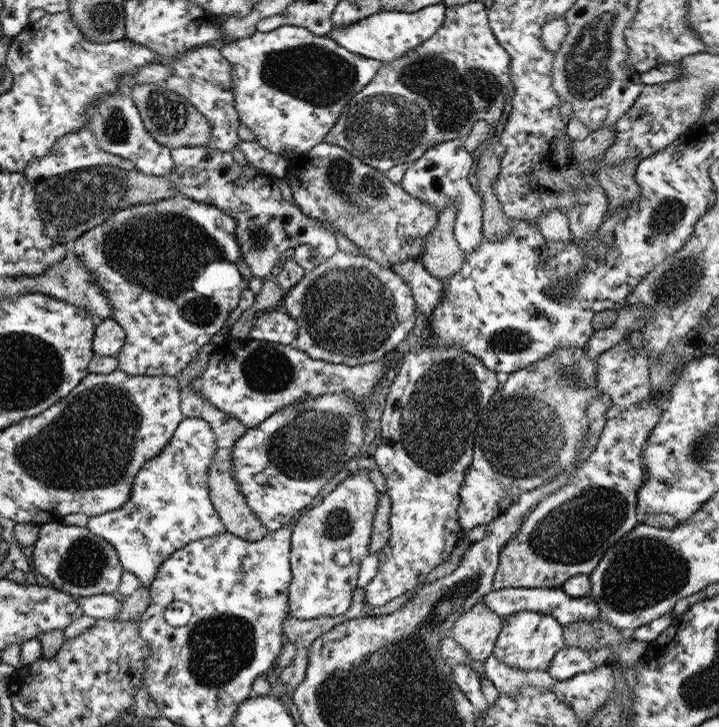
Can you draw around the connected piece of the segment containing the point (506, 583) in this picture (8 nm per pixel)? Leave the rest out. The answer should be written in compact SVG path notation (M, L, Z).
M658 403L644 408L631 407L627 411L606 420L598 436L596 448L592 454L576 468L576 476L570 484L560 488L554 494L542 498L522 520L520 532L510 540L498 562L494 575L493 590L504 588L562 588L566 580L578 574L590 574L605 555L605 552L622 536L628 534L637 524L636 498L638 490L644 486L644 468L642 467L642 450L655 424L660 420L662 410Z

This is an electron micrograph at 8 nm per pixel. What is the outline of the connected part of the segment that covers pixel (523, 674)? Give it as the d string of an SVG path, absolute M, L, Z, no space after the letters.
M493 654L485 661L483 670L486 677L493 682L502 694L516 694L526 686L536 686L541 690L551 690L555 680L546 671L510 669L500 663Z

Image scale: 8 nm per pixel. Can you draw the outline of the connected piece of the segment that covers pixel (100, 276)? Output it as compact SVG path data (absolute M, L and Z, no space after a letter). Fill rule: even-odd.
M178 194L177 196L170 197L169 199L162 199L152 203L138 204L130 208L116 212L114 215L110 215L102 224L95 226L92 230L88 230L70 245L71 250L75 252L84 265L90 269L92 277L94 277L94 283L98 283L102 289L104 289L104 295L108 297L108 301L112 303L114 307L114 314L112 318L116 322L120 323L120 326L124 329L125 338L124 346L118 354L118 369L132 374L132 376L176 376L179 372L182 372L188 363L192 359L196 358L198 351L202 350L205 344L212 341L212 336L216 332L220 331L226 323L226 318L230 316L232 312L240 302L242 293L248 289L249 282L248 276L246 276L246 270L240 268L238 263L242 262L241 251L239 250L239 244L237 244L236 238L236 219L232 216L228 216L228 213L222 212L216 205L210 203L201 203L195 201L186 196Z

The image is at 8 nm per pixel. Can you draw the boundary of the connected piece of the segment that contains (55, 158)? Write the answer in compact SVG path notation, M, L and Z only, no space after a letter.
M80 128L79 130L69 132L63 138L55 141L53 147L53 154L46 155L46 157L34 159L26 165L23 171L23 176L30 183L37 183L40 180L48 179L52 176L64 174L66 172L78 171L80 168L89 168L92 166L116 166L126 171L135 170L134 163L120 158L120 156L103 152L94 141L94 136L88 131L88 128Z

